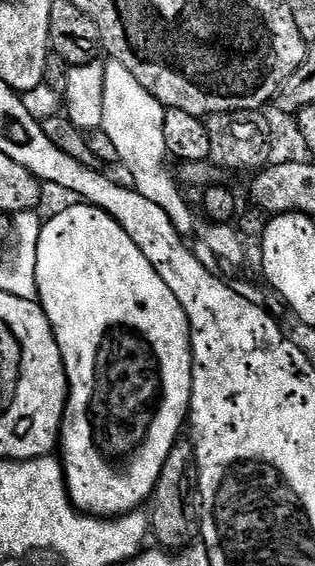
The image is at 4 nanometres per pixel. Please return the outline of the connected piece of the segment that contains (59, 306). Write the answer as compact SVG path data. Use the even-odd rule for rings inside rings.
M74 203L68 209L63 209L60 213L55 213L51 218L42 222L39 231L39 242L37 243L37 283L39 284L38 300L43 306L43 313L49 319L51 329L55 332L55 341L59 345L59 350L63 356L63 369L67 373L67 408L63 410L63 428L61 430L61 453L63 449L63 457L61 456L61 464L63 467L63 476L67 479L67 494L71 497L71 502L75 504L76 509L81 513L88 514L92 517L102 517L104 519L118 519L125 513L134 513L140 507L146 506L151 500L151 492L155 489L157 479L161 475L161 469L165 467L165 459L169 459L169 451L173 451L177 442L180 440L179 432L185 429L185 422L188 420L191 411L191 384L193 383L194 364L191 359L191 320L187 317L187 313L183 310L182 303L177 299L177 295L173 295L173 291L169 291L169 287L165 283L165 279L161 279L161 275L153 267L153 263L149 263L149 259L145 259L145 255L137 247L137 243L133 243L133 239L129 239L129 235L110 217L105 211L95 208L94 205L86 203Z

